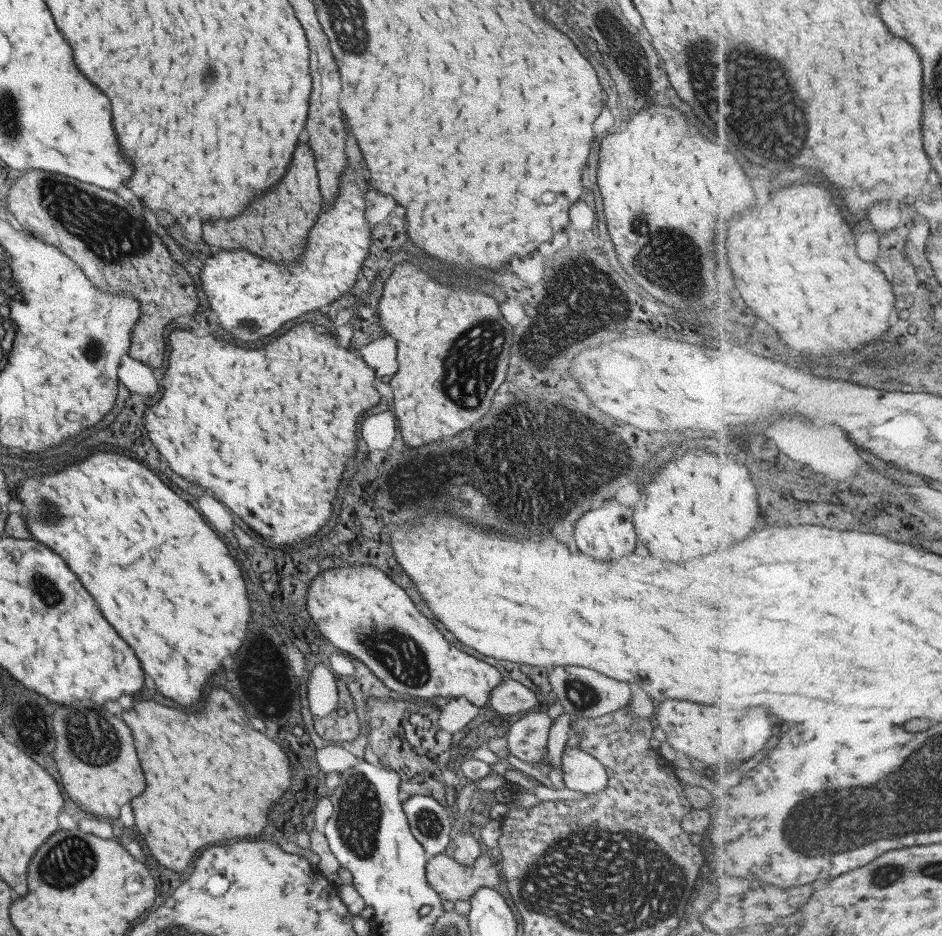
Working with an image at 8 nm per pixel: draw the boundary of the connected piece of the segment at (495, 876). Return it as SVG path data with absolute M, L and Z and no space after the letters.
M445 853L427 857L425 878L427 884L439 895L441 901L466 900L478 888L496 888L500 877L494 860L479 855L472 865L459 864Z

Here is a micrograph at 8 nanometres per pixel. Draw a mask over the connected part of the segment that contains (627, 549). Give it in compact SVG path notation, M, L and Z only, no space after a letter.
M605 500L597 510L589 510L585 512L573 530L573 538L577 548L583 554L589 554L593 560L615 560L621 556L631 554L631 550L635 548L635 534L633 534L633 526L631 526L632 509L617 504L615 500Z

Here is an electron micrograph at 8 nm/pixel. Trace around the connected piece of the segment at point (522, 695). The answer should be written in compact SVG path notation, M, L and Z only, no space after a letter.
M501 680L501 684L493 688L487 698L488 706L501 714L517 714L538 707L537 698L531 690L517 686L509 680Z

